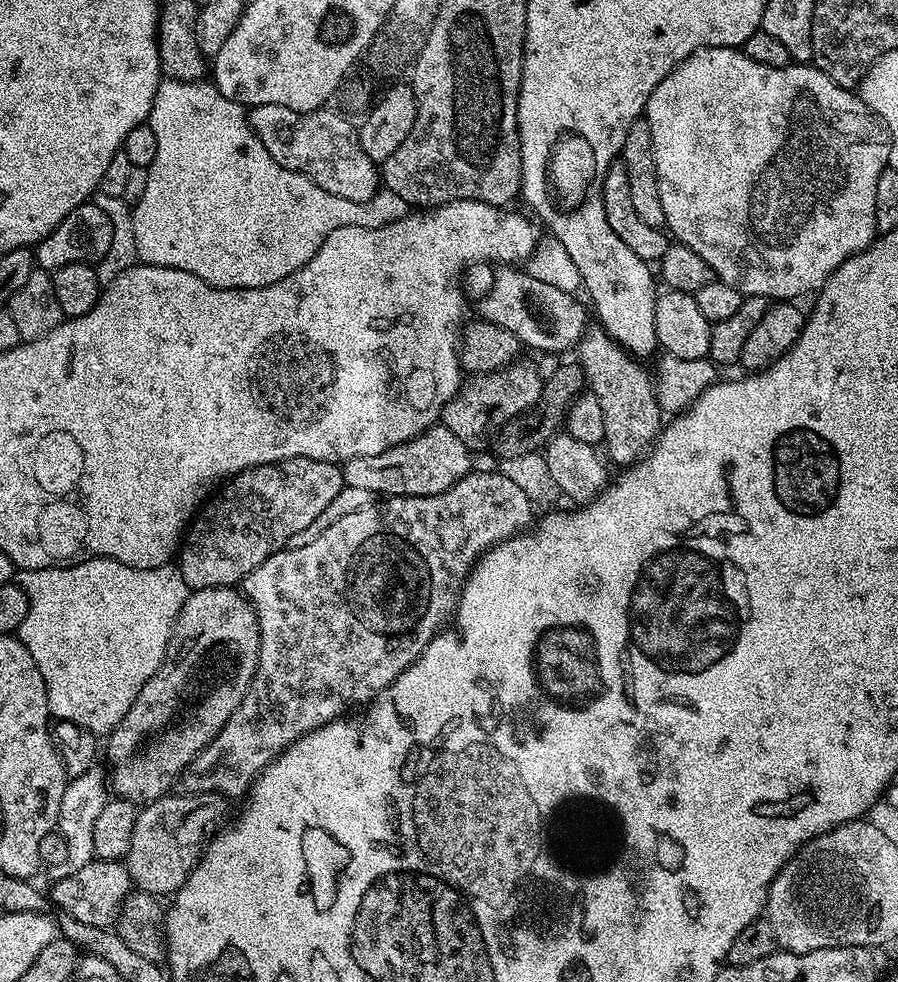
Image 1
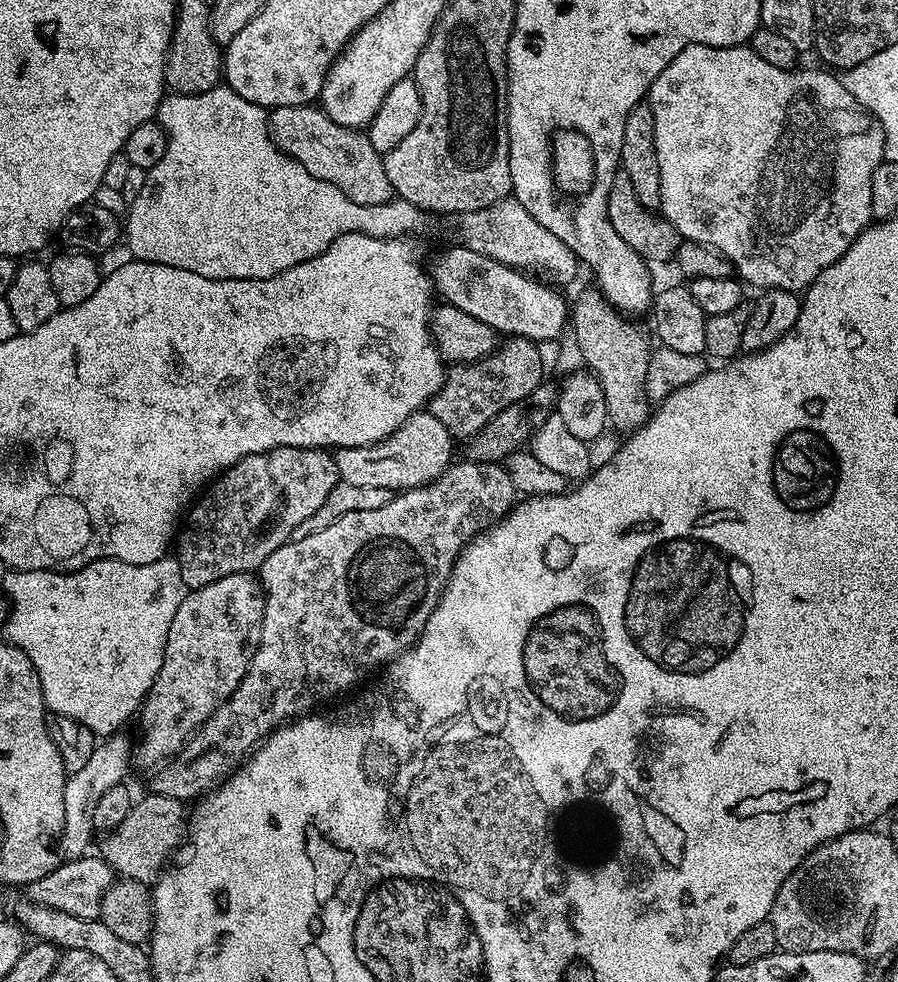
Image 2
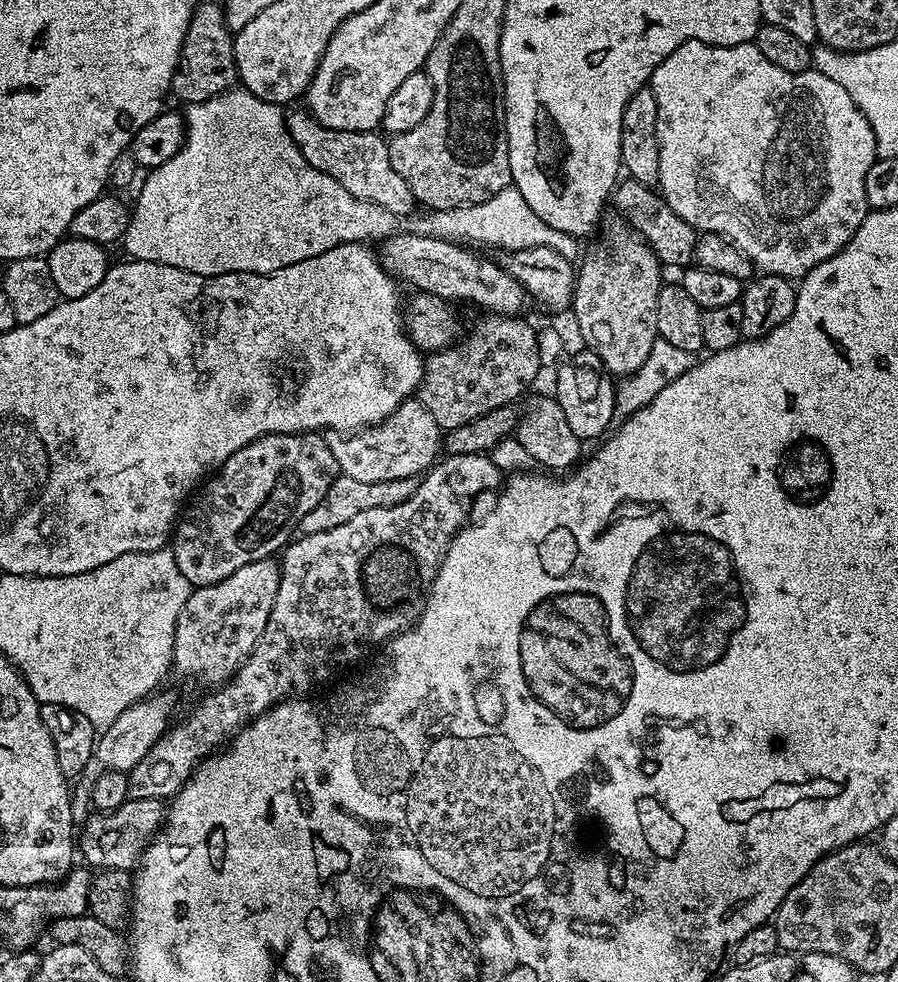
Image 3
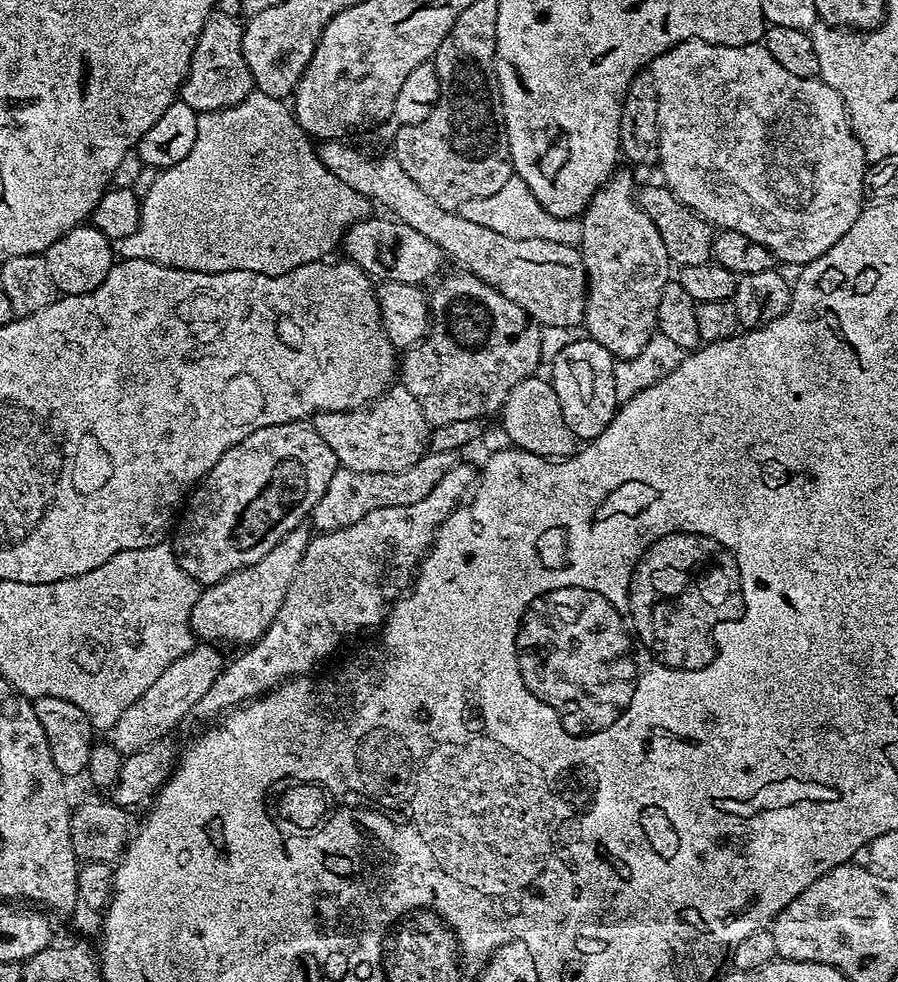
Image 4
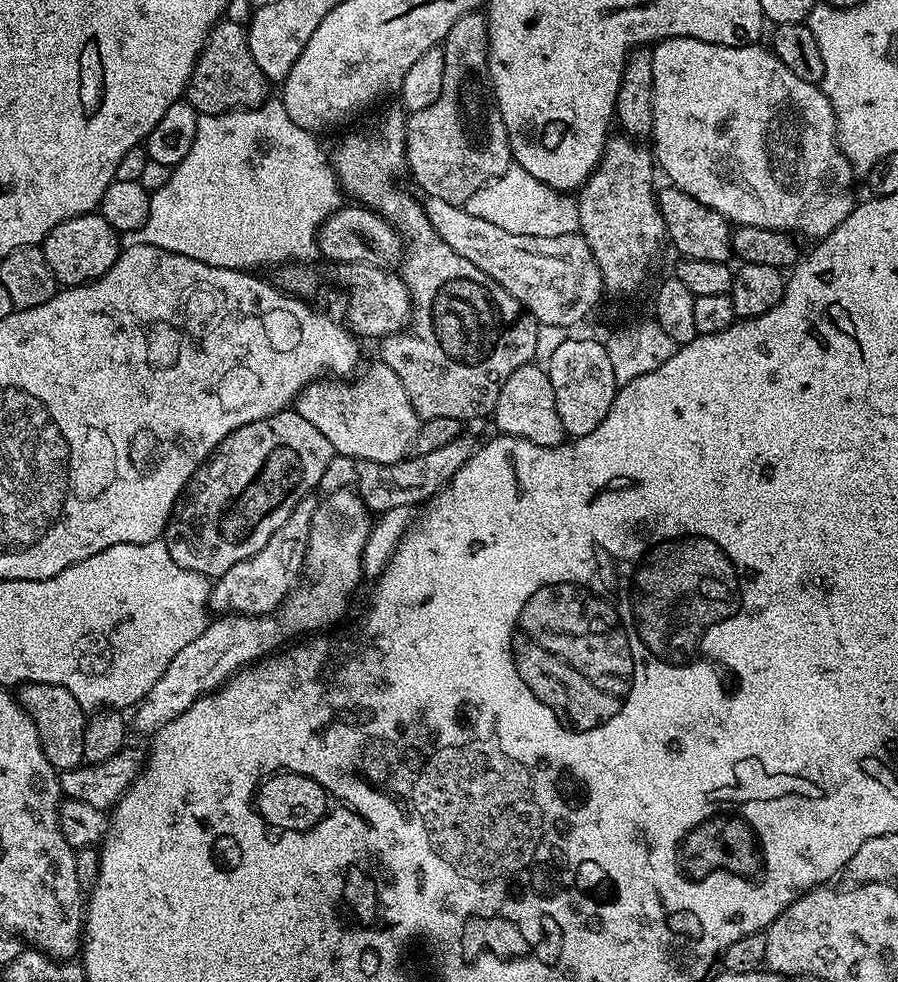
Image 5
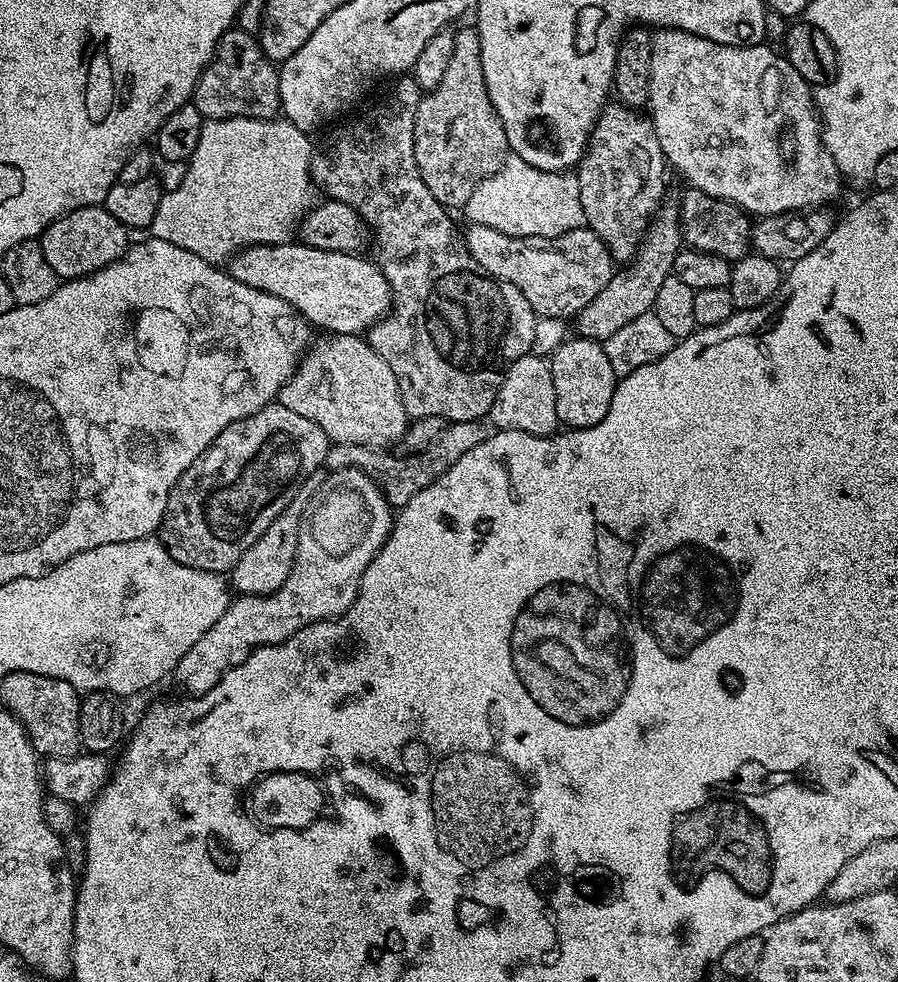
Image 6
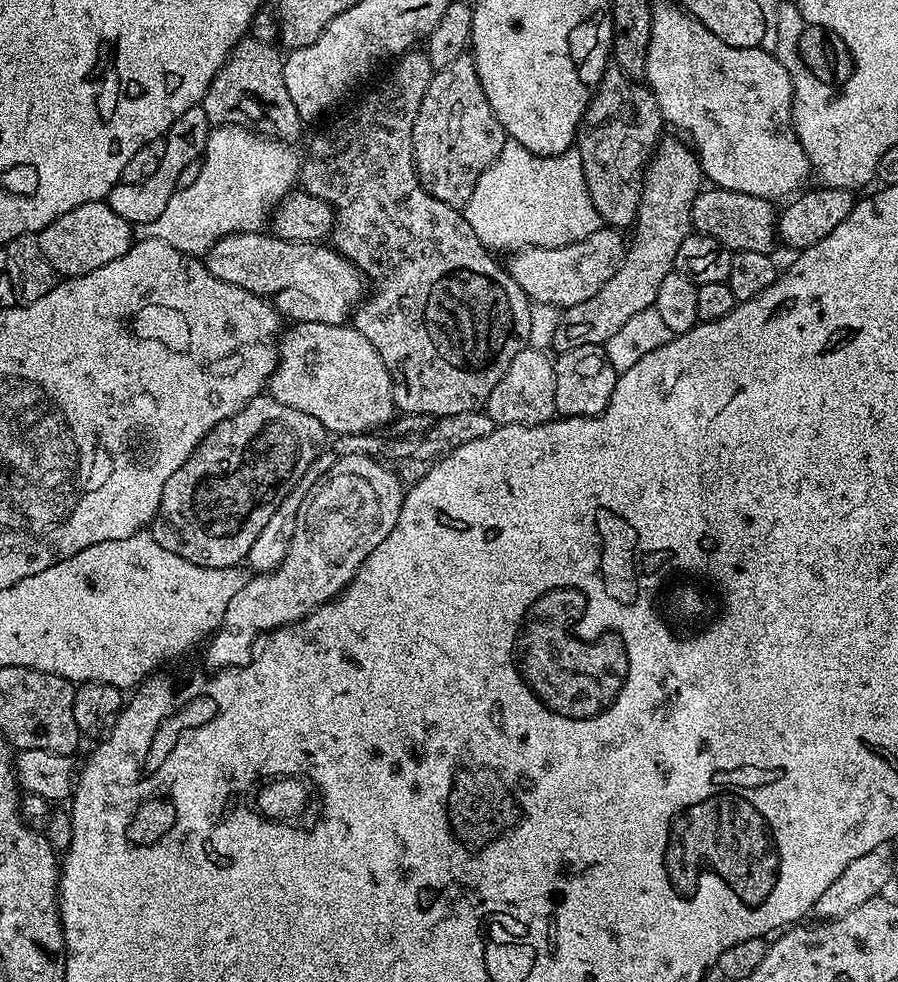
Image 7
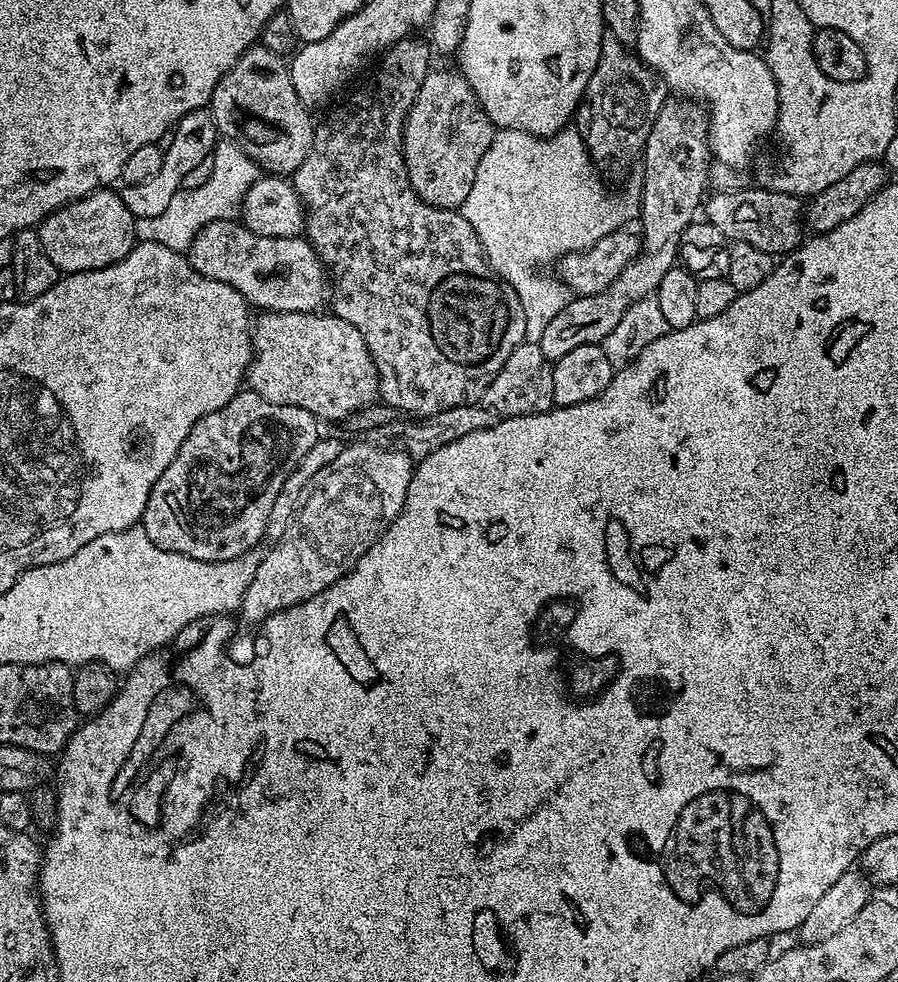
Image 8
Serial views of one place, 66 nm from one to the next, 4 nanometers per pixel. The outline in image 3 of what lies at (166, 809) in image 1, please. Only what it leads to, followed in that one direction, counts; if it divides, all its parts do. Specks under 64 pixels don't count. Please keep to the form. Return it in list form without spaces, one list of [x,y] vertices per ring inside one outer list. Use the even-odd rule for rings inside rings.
[[[130,798],[114,811],[103,813],[91,813],[91,817],[85,822],[82,832],[78,834],[76,846],[84,858],[83,863],[96,870],[126,870],[131,871],[137,867],[144,849],[151,843],[152,838],[163,827],[166,808],[163,801],[158,799],[134,799]]]

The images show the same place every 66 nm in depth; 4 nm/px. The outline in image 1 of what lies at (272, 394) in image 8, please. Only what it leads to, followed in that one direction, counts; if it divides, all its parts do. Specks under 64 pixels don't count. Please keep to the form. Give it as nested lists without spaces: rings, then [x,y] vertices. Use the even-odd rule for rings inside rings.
[[[437,422],[413,440],[407,440],[382,454],[344,461],[344,482],[347,486],[358,486],[358,490],[366,490],[380,498],[442,494],[450,490],[454,482],[473,471],[472,456],[468,452],[471,452],[469,445],[464,444],[462,438],[450,434],[443,423]]]

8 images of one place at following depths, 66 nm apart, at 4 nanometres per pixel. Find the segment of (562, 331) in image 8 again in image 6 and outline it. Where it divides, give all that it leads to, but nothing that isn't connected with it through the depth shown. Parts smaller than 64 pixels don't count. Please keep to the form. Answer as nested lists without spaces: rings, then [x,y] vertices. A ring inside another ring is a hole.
[[[661,203],[656,209],[656,215],[648,223],[644,237],[640,239],[640,247],[636,249],[636,255],[630,263],[617,271],[610,278],[610,282],[574,318],[574,324],[581,337],[586,340],[606,342],[610,334],[618,334],[622,326],[634,322],[634,318],[640,317],[652,311],[654,302],[658,298],[658,290],[662,282],[672,275],[674,258],[682,250],[682,233],[680,230],[680,209],[675,203]]]

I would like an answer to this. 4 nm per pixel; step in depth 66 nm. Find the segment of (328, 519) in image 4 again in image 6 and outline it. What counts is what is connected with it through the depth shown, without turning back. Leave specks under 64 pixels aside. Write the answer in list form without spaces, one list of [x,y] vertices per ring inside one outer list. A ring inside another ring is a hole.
[[[479,420],[451,422],[445,427],[443,434],[431,441],[427,445],[429,448],[417,456],[391,456],[391,451],[388,450],[373,450],[357,444],[332,444],[328,449],[326,464],[333,472],[354,467],[374,474],[376,483],[384,489],[384,494],[388,497],[388,503],[403,506],[410,502],[410,498],[414,498],[414,494],[418,494],[418,490],[426,490],[426,486],[433,484],[443,472],[450,470],[450,466],[454,466],[454,462],[458,462],[462,454],[474,450],[474,446],[481,444],[488,435],[489,425]]]

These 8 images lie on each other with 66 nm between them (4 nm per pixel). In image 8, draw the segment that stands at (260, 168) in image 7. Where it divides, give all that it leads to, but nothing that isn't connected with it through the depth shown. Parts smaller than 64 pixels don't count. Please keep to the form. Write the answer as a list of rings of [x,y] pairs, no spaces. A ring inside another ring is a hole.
[[[221,139],[212,150],[210,164],[213,164],[213,168],[201,184],[196,184],[193,188],[181,187],[174,198],[170,198],[162,214],[136,221],[137,241],[158,242],[158,246],[170,246],[170,250],[187,253],[202,226],[219,220],[236,220],[239,217],[240,203],[258,179],[257,161],[244,153],[239,144]]]

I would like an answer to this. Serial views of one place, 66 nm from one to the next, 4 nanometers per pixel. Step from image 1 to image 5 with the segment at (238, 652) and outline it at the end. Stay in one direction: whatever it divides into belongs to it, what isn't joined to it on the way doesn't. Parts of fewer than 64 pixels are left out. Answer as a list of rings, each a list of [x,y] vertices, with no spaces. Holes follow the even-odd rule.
[[[315,495],[302,498],[294,506],[294,514],[274,530],[274,538],[250,558],[230,566],[226,574],[215,577],[208,593],[208,606],[216,614],[237,616],[266,616],[276,611],[284,603],[288,593],[296,587],[304,570],[304,559],[308,549],[310,522],[314,518],[318,500]]]

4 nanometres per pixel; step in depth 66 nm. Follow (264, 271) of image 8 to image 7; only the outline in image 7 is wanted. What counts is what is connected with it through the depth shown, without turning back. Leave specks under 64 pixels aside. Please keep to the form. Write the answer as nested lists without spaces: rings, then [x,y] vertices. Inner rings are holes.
[[[267,231],[235,232],[223,236],[206,253],[206,263],[214,278],[222,278],[222,282],[230,282],[234,286],[242,286],[242,290],[250,290],[250,294],[270,298],[270,303],[281,317],[301,324],[302,322],[326,322],[327,324],[345,323],[355,313],[366,292],[365,277],[348,261],[341,252],[323,243],[303,244],[290,242]]]

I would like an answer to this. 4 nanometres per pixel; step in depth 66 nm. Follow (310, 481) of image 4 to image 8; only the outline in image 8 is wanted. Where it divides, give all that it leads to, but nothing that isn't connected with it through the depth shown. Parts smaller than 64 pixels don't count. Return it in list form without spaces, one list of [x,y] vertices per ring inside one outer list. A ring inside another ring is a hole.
[[[251,390],[237,392],[234,398],[230,398],[230,402],[226,402],[226,406],[222,406],[222,410],[214,410],[214,414],[206,414],[206,418],[198,421],[194,430],[190,430],[186,442],[182,442],[174,462],[170,462],[170,466],[166,466],[166,470],[162,470],[162,478],[158,478],[158,482],[154,482],[154,490],[150,490],[150,498],[146,502],[142,521],[143,530],[150,538],[150,542],[154,542],[154,546],[162,546],[162,550],[170,550],[174,554],[186,554],[190,558],[202,562],[226,562],[230,558],[238,558],[242,554],[253,551],[257,547],[256,543],[260,539],[262,541],[265,539],[270,510],[278,498],[278,490],[282,490],[282,486],[286,486],[286,478],[290,478],[290,474],[298,466],[298,462],[302,462],[302,458],[306,458],[310,446],[314,446],[314,442],[321,439],[322,431],[320,432],[319,427],[321,428],[321,425],[316,416],[310,414],[310,410],[302,410],[298,406],[278,406],[274,402],[266,402],[266,398],[262,398]]]

